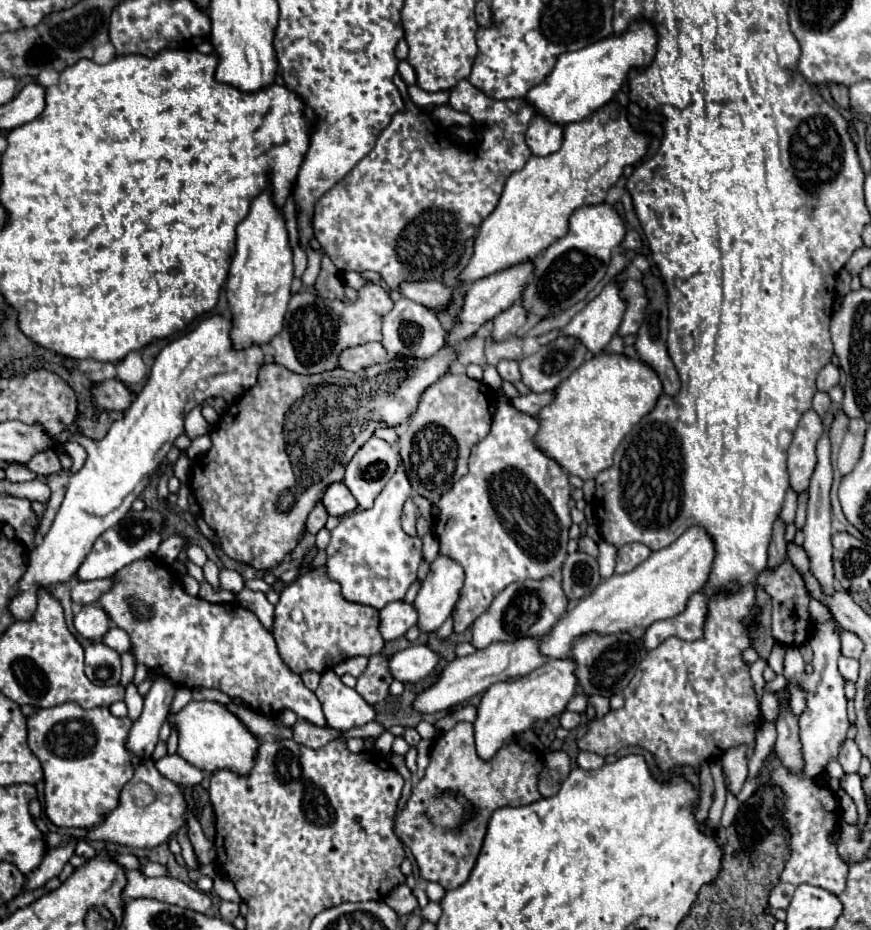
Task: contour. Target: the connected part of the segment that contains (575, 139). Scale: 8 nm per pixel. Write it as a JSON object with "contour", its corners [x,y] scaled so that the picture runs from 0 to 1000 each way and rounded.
{"contour":[[[705,108],[668,131],[648,135],[641,163],[627,170],[608,168],[604,178],[581,194],[572,222],[549,245],[542,277],[526,301],[537,308],[574,290],[613,280],[652,249],[652,234],[659,226],[696,215],[698,202],[710,196],[716,178],[730,176],[742,166],[744,153],[742,144],[723,138],[719,120]]]}

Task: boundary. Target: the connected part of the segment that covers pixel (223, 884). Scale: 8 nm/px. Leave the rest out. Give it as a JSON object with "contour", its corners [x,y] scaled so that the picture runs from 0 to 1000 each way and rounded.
{"contour":[[[250,942],[250,944],[246,946],[246,959],[248,959],[255,968],[266,968],[266,970],[271,970],[271,972],[278,970],[278,966],[271,961],[271,955],[266,953],[266,948],[262,948],[262,944],[257,944],[257,942]]]}

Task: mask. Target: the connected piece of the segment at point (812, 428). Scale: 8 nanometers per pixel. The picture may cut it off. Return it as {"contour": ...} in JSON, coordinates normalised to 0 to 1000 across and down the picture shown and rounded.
{"contour":[[[928,441],[923,449],[916,456],[914,469],[905,482],[905,510],[907,510],[907,525],[914,531],[921,531],[928,527],[932,505],[937,501],[937,475],[941,471],[944,449]]]}

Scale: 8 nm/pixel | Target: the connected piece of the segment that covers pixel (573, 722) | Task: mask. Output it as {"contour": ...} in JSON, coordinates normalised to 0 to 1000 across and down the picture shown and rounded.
{"contour":[[[645,766],[645,768],[643,768],[643,781],[650,783],[650,785],[664,783],[666,776],[668,776],[668,770],[661,768],[661,766]]]}

